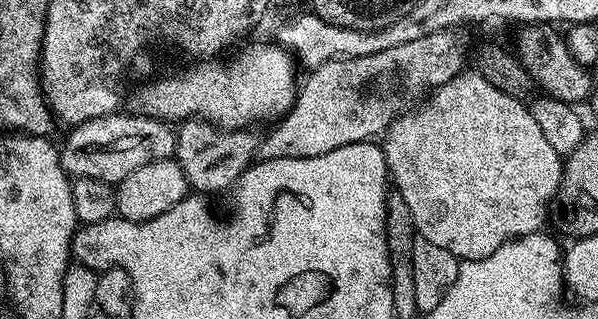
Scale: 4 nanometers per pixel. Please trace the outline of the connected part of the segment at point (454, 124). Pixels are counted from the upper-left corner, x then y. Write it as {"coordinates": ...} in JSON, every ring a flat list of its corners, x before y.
{"coordinates":[[479,73,468,74,456,75,446,85,432,92,423,105,394,120,382,139,391,186,395,194,400,195,402,201,406,201,406,205,410,205,410,213,414,213,417,236,426,241,434,241,434,245,454,253,454,257,461,261,490,257,494,249,506,245,511,239,537,234,543,228,540,226,548,219,548,206,551,203,553,206,554,200,559,196,560,183,564,179,564,159,554,149,554,145,546,141,546,136,542,129,538,129,538,121,534,121,531,110,521,100,512,99,506,93,502,93,502,89,494,89,494,85,490,85,490,81,486,81]]}

